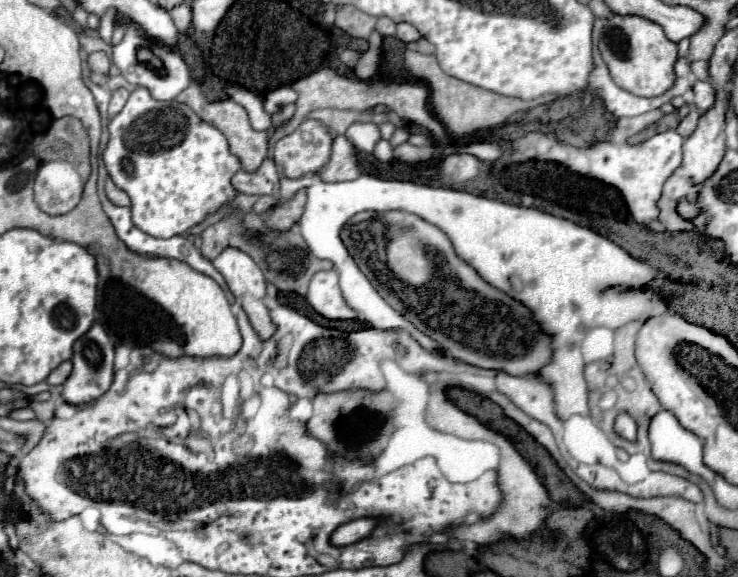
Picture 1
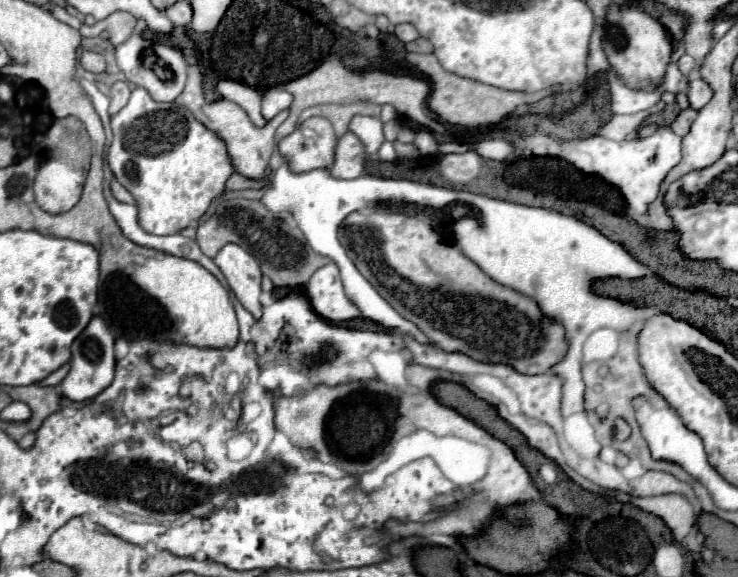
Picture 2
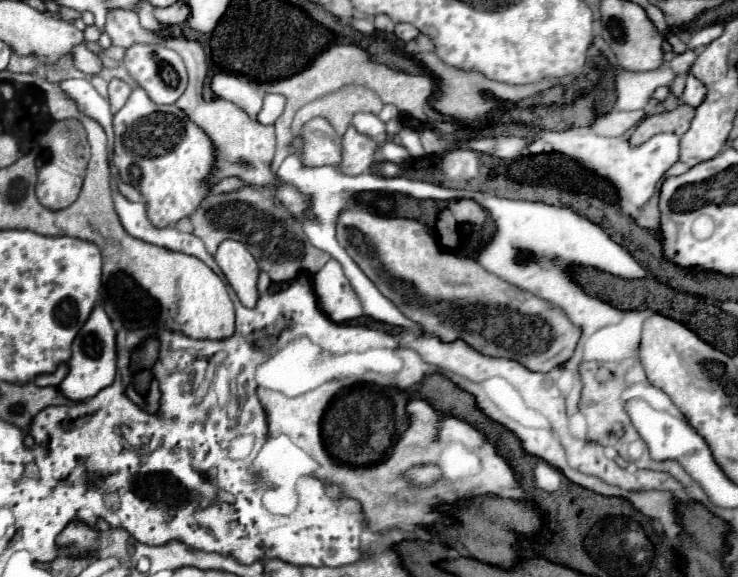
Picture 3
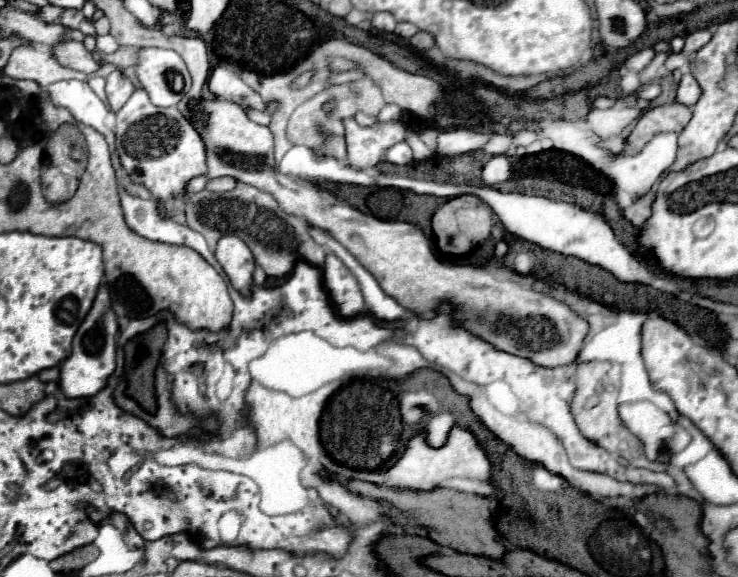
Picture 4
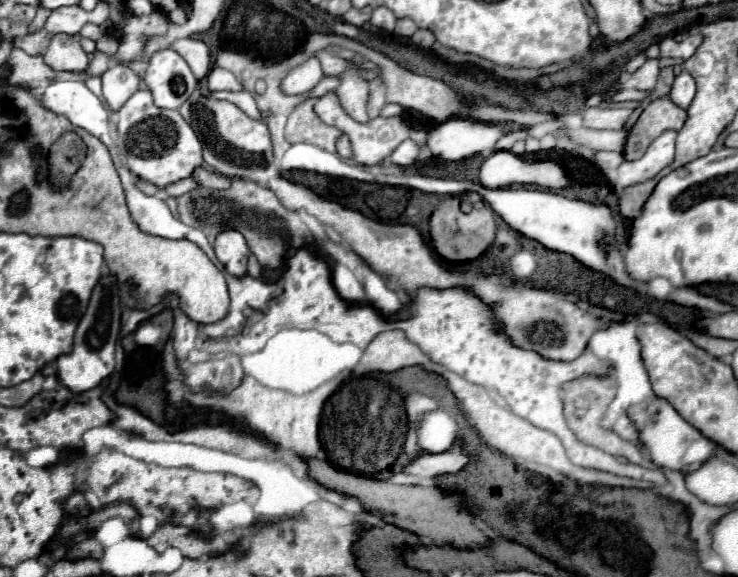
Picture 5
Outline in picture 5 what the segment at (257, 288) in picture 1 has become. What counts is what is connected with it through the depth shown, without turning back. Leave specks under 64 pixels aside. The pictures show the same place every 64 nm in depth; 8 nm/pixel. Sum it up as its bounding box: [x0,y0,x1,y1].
[214,230,248,278]

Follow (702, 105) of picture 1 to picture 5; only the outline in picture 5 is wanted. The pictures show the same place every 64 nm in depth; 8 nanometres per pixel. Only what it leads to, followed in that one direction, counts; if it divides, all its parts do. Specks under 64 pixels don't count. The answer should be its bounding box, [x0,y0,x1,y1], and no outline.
[670,72,696,108]

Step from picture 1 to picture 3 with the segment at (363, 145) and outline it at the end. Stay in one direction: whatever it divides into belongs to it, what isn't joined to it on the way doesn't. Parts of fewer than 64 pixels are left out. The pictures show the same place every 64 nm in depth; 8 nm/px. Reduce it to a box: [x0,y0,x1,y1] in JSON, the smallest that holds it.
[354,114,384,148]

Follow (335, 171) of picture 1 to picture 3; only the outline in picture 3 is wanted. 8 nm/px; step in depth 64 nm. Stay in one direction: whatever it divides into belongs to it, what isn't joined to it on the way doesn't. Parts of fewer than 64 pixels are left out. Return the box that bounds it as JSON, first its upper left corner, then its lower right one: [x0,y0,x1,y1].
[338,126,376,176]

